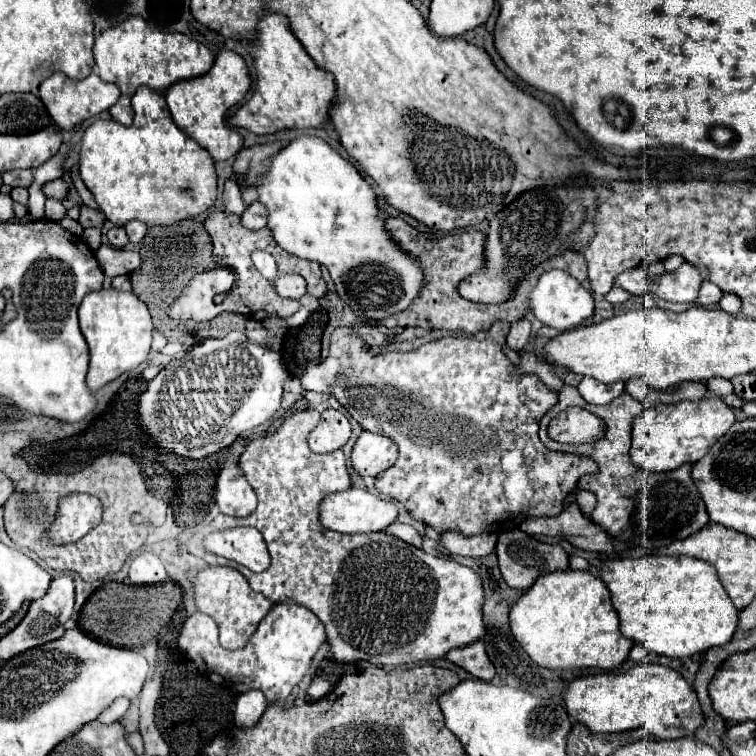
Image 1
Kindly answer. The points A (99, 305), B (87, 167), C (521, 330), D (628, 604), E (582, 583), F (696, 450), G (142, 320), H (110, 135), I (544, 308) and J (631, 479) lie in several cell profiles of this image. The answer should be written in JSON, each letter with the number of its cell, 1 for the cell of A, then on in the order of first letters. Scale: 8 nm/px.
{"A":1,"B":2,"C":3,"D":4,"E":5,"F":6,"G":1,"H":2,"I":7,"J":8}

